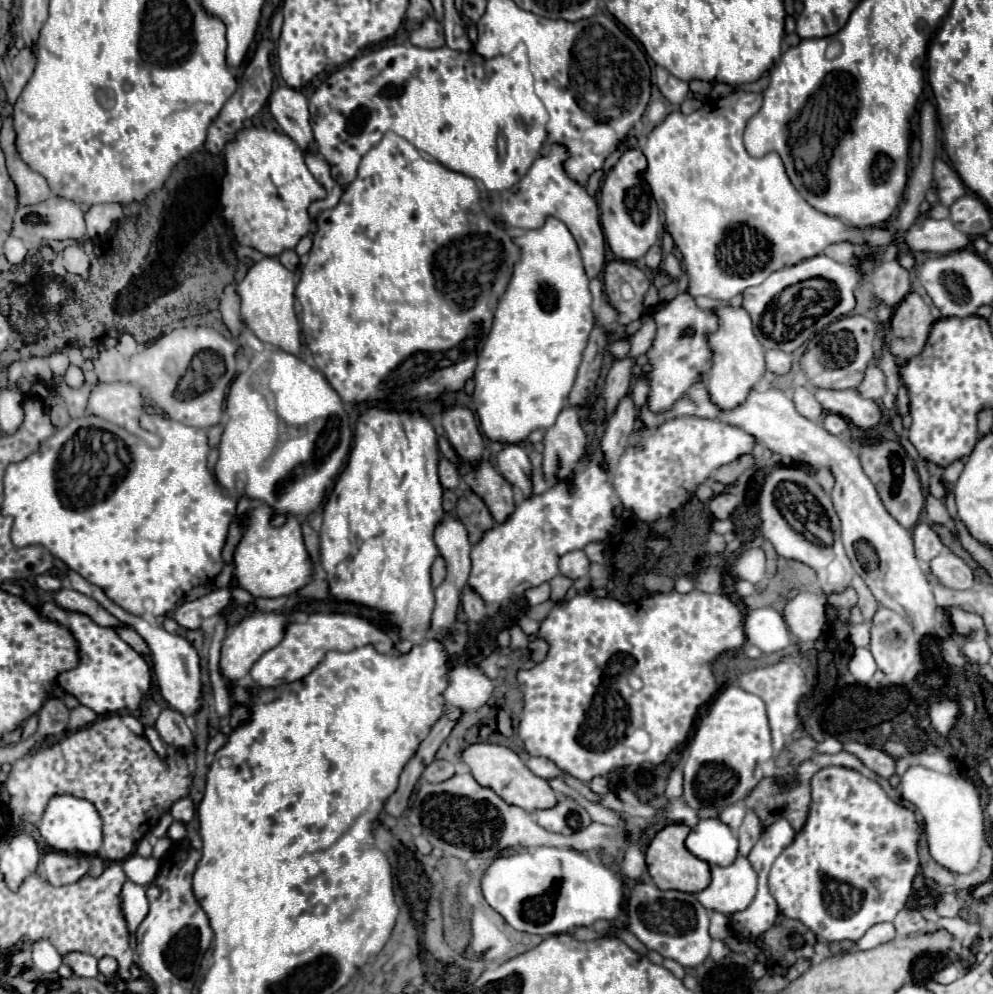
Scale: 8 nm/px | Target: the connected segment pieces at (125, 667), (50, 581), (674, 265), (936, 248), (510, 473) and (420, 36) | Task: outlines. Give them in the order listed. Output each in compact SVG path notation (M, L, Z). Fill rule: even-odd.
M45 602L41 614L45 618L65 624L81 646L77 668L63 672L57 678L57 684L65 692L73 694L83 706L91 708L99 716L107 716L125 708L139 706L141 698L147 694L151 686L151 670L143 660L143 656L137 654L127 642L123 642L117 636L115 628L103 628L93 620L89 620L89 616L79 612L69 612L55 602Z
M41 574L41 576L37 576L37 586L47 590L47 592L59 592L63 582L51 574Z
M667 254L667 256L663 258L663 270L665 270L671 278L679 278L679 274L681 274L681 264L679 264L679 260L677 260L673 254Z
M921 218L913 224L913 228L909 228L909 236L905 236L905 250L947 254L963 250L967 242L969 236L957 230L951 220Z
M507 444L497 454L497 470L501 472L501 476L505 476L505 480L509 480L511 486L521 490L523 498L533 496L533 492L531 492L533 468L531 468L527 452L519 444Z
M435 18L425 20L421 28L415 28L411 32L411 44L421 46L421 48L441 48L441 46L445 46L443 26Z

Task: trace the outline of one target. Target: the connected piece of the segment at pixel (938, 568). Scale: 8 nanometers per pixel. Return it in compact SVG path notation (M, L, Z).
M945 550L929 562L931 574L947 588L969 590L973 588L973 572L971 568L953 552Z

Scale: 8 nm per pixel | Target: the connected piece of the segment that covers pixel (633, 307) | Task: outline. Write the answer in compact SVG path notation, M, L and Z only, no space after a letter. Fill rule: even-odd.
M613 260L603 272L605 292L609 302L619 312L621 326L639 320L643 314L643 296L649 288L649 278L633 262Z

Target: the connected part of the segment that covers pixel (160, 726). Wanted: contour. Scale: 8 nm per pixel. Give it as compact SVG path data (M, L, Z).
M171 708L161 710L159 718L155 720L155 730L159 732L161 740L167 746L183 748L185 752L193 752L195 750L191 730L185 724L185 716L181 716L181 712L177 712L177 710L171 710Z

